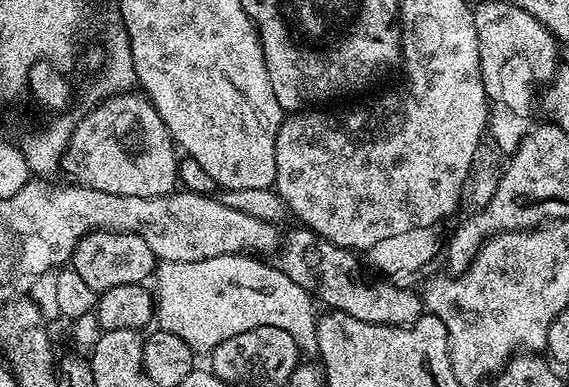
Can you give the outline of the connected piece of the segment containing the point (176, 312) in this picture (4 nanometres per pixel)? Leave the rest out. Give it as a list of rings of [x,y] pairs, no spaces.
[[[229,256],[211,258],[202,264],[189,262],[183,268],[164,268],[164,271],[161,269],[160,291],[157,289],[154,294],[154,318],[159,329],[180,337],[193,352],[211,352],[218,344],[222,344],[222,340],[238,336],[238,332],[273,326],[290,332],[301,351],[315,351],[318,310],[312,307],[314,299],[311,293],[302,289],[292,279],[291,273],[285,272],[279,265],[267,266],[264,262],[267,261],[256,256]]]

